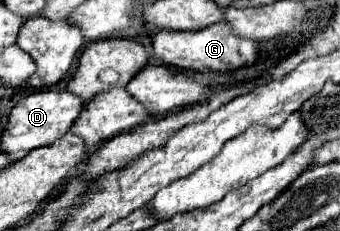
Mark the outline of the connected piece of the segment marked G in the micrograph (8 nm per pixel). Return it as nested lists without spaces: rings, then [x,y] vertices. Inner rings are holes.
[[[225,22],[211,24],[203,30],[195,32],[179,32],[179,30],[161,30],[153,38],[155,56],[163,64],[171,64],[177,68],[197,70],[197,72],[229,72],[241,66],[251,66],[257,62],[257,42],[233,36],[231,28]]]

